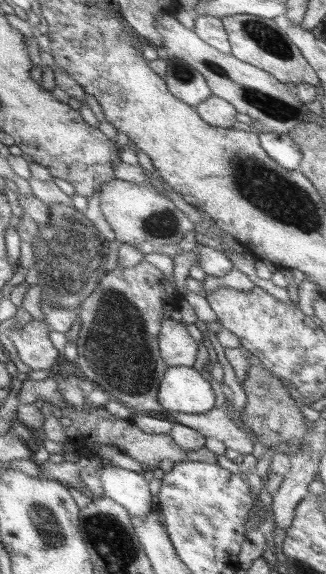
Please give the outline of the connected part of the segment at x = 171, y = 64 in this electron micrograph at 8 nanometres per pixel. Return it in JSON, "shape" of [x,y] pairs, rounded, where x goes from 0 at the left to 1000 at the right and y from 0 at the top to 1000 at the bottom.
{"shape":[[[515,94],[509,108],[509,129],[503,129],[503,146],[521,160],[521,167],[534,167],[540,174],[552,174],[558,181],[595,188],[613,178],[626,178],[644,160],[632,153],[632,139],[589,122],[583,115],[571,115],[564,108],[540,105],[540,98]]]}

